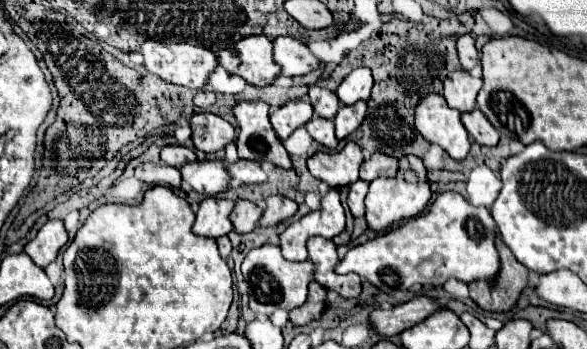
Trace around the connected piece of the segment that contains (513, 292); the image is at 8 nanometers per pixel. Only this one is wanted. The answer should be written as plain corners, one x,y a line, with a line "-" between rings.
497,237
497,249
501,253
501,271
495,287
489,287
485,281
475,281
469,285
471,299
485,311
503,313
511,311
527,285
529,269
523,267
515,255
505,247
505,243

